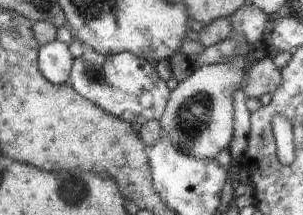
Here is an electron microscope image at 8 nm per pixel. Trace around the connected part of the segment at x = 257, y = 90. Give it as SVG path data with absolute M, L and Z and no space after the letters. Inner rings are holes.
M272 59L250 61L248 65L248 80L244 93L247 97L260 98L263 94L273 94L282 81L280 69L274 66Z

